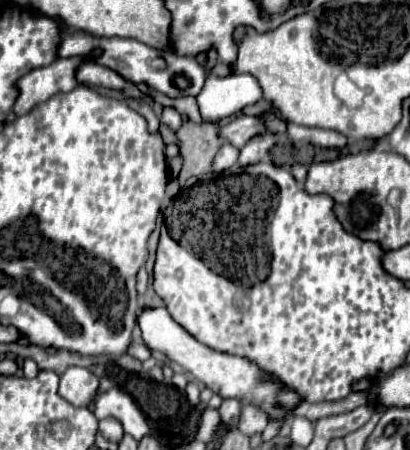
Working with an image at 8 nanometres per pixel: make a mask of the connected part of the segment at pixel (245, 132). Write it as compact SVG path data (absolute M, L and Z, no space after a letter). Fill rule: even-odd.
M238 115L234 121L230 121L228 125L222 125L218 135L222 135L222 139L226 139L228 143L232 143L234 147L244 147L246 141L258 133L264 131L264 123L260 117L246 117L246 115Z

